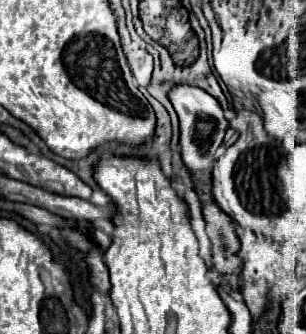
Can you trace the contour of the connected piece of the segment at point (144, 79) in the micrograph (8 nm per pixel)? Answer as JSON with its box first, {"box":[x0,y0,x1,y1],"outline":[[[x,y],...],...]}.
{"box":[126,48,152,86],"outline":[[[134,48],[134,50],[128,50],[126,52],[126,58],[128,58],[128,64],[138,80],[140,86],[148,86],[150,84],[150,78],[152,78],[152,56],[142,50],[142,48]]]}

